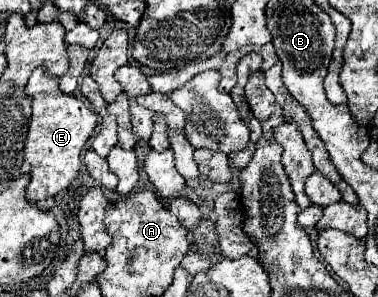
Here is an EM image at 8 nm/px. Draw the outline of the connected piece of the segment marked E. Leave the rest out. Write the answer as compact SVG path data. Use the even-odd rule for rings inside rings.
M43 68L33 70L25 96L31 98L33 114L29 122L29 132L25 140L25 160L31 164L31 182L27 186L27 200L41 202L49 196L65 190L81 168L81 152L91 132L97 126L97 116L75 96L67 96L59 90L59 80L47 74Z

